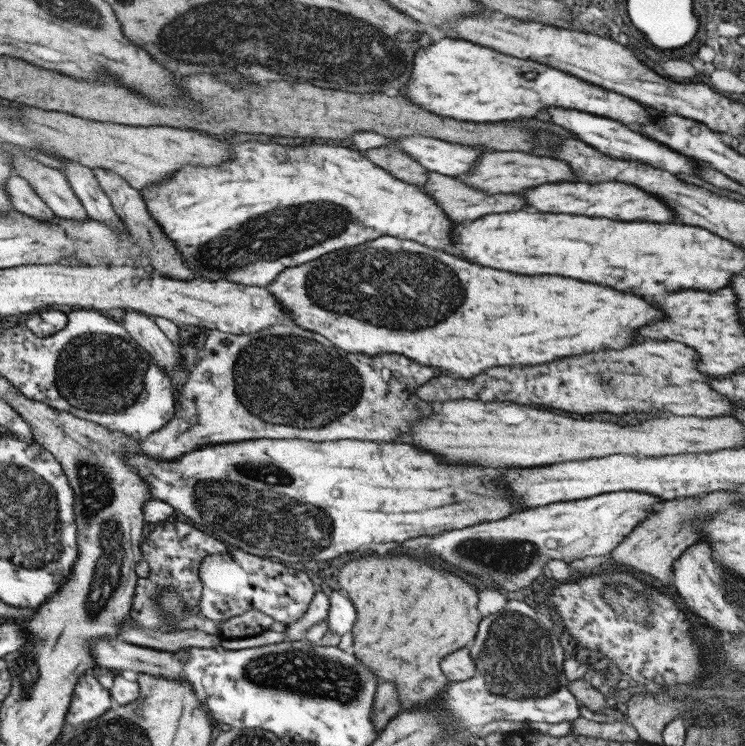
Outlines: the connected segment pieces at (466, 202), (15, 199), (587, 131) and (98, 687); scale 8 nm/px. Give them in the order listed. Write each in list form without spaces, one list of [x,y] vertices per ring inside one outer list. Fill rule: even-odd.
[[[430,171],[428,180],[424,183],[424,192],[434,198],[434,202],[444,210],[444,214],[452,222],[474,220],[482,214],[500,214],[506,210],[520,210],[524,202],[520,196],[514,194],[494,194],[488,196],[478,192],[466,184],[462,184],[457,177],[444,176]]]
[[[14,174],[8,178],[6,191],[8,191],[12,206],[16,211],[20,211],[34,220],[40,220],[40,222],[50,222],[58,217],[42,200],[42,197],[32,189],[30,183],[20,175]]]
[[[546,108],[546,116],[548,116],[548,122],[552,122],[556,126],[562,126],[564,130],[572,132],[574,136],[578,136],[577,139],[584,142],[587,146],[600,150],[600,152],[608,154],[612,158],[620,158],[632,162],[644,162],[644,164],[666,170],[666,172],[672,174],[680,172],[692,174],[694,170],[700,170],[700,165],[702,165],[700,160],[692,160],[688,156],[672,152],[671,148],[658,144],[654,140],[650,142],[650,138],[644,138],[642,134],[632,132],[628,126],[620,124],[620,122],[614,122],[610,118],[600,118],[600,116],[594,116],[594,114],[588,114],[587,112],[564,110],[564,108]],[[696,164],[698,164],[698,168],[694,168]]]
[[[84,673],[74,686],[72,700],[66,713],[66,725],[80,726],[113,708],[110,691],[100,684],[94,673]]]

